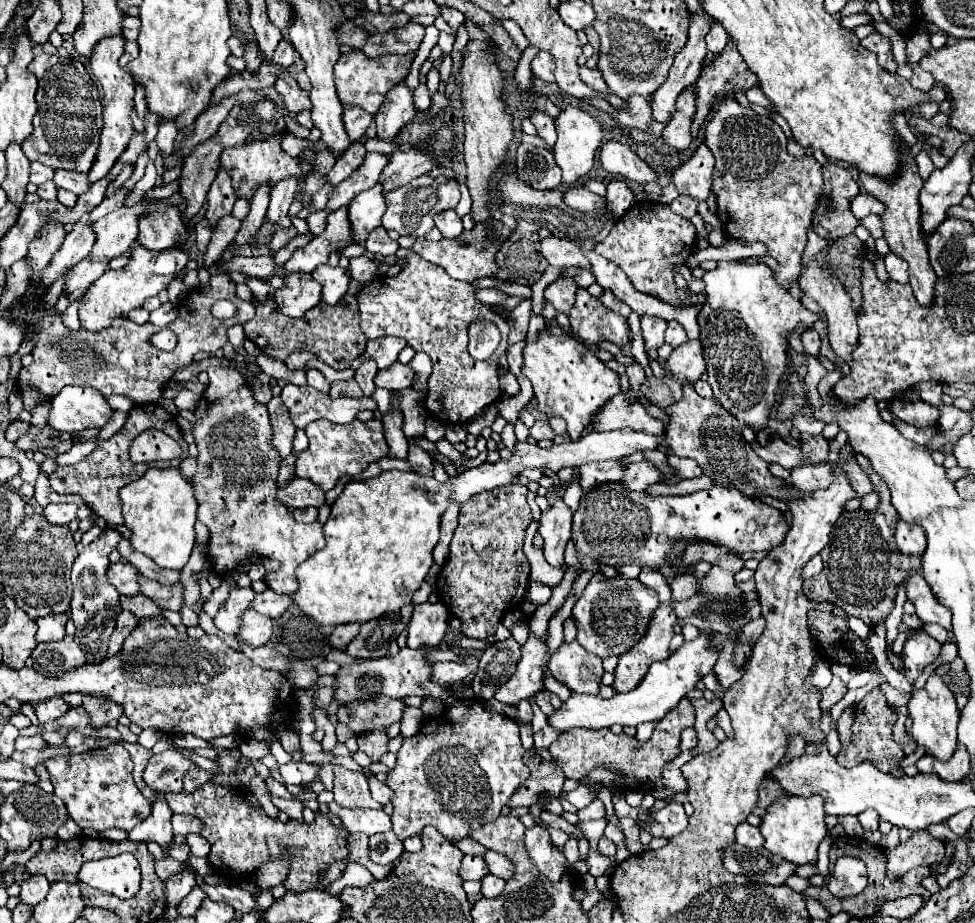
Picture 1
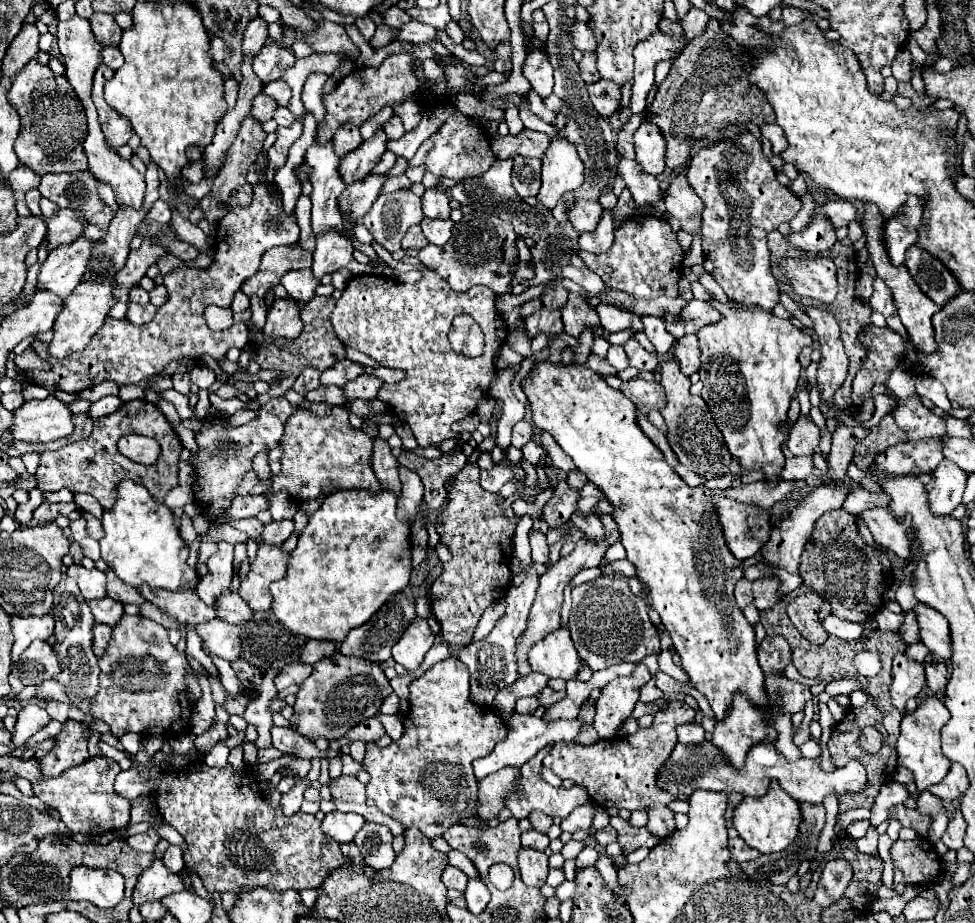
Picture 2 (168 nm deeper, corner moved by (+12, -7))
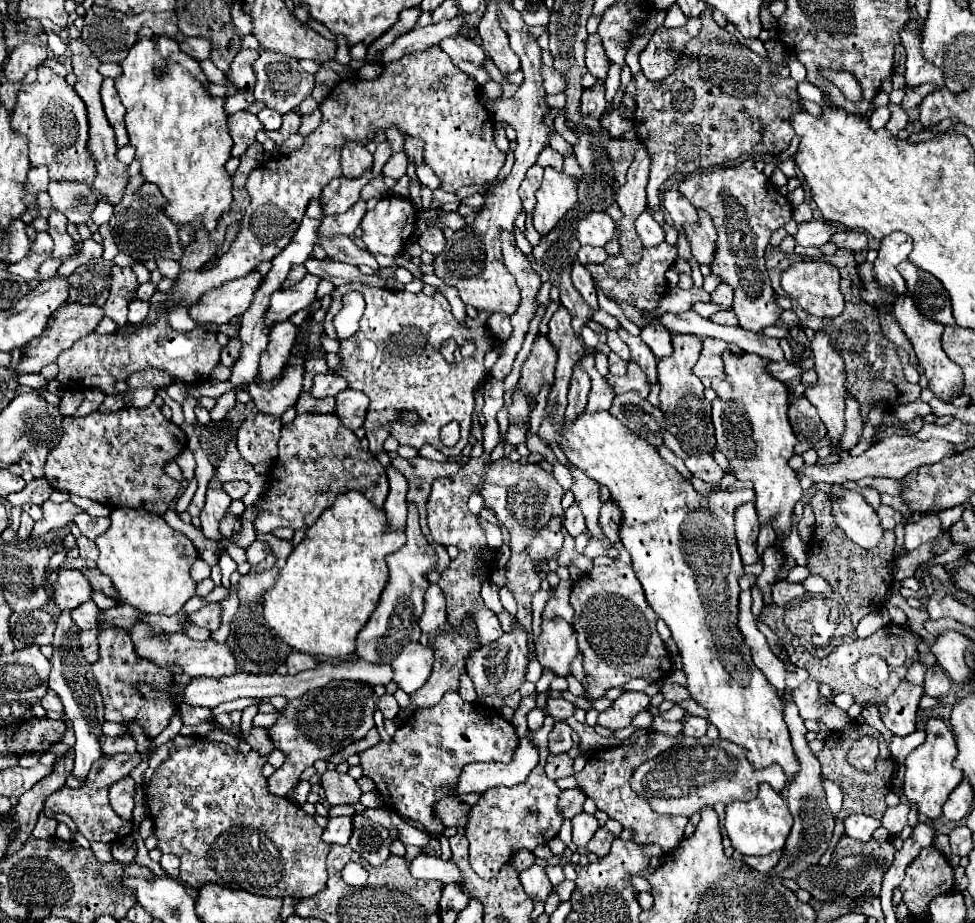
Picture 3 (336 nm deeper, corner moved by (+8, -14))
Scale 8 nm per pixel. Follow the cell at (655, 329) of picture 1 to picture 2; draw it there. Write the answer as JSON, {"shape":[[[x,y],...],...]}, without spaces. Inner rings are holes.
{"shape":[[[630,338],[630,340],[624,344],[624,350],[626,350],[628,358],[630,358],[630,366],[634,366],[634,368],[650,370],[650,372],[652,372],[652,370],[656,368],[656,364],[658,364],[658,356],[646,352],[636,338]]]}

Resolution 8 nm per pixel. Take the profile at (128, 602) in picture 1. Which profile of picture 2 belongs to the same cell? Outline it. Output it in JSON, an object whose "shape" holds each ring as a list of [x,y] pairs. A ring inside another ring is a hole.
{"shape":[[[110,596],[100,598],[100,600],[88,600],[88,606],[98,624],[112,626],[116,624],[116,620],[120,620],[120,616],[124,616],[124,604],[112,600]]]}

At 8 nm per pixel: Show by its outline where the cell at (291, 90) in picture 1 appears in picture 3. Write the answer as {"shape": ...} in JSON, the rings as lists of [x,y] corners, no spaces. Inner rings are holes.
{"shape":[[[238,111],[230,115],[226,125],[233,141],[231,155],[234,157],[240,157],[246,151],[246,147],[256,141],[256,133],[262,129],[262,123],[258,121],[258,117],[248,111]]]}

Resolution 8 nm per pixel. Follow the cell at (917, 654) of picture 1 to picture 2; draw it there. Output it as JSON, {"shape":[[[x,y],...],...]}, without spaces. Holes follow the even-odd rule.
{"shape":[[[902,652],[896,654],[894,656],[894,664],[892,664],[892,686],[890,686],[892,704],[900,712],[906,712],[904,710],[906,702],[910,698],[916,698],[924,684],[926,684],[924,664],[904,656]]]}

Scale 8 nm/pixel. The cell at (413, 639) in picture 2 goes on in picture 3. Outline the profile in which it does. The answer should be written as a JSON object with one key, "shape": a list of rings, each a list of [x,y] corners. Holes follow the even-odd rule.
{"shape":[[[418,641],[408,643],[402,649],[402,653],[392,661],[394,669],[392,681],[398,685],[398,689],[412,695],[430,677],[432,663],[434,663],[434,651],[430,645],[424,647]]]}

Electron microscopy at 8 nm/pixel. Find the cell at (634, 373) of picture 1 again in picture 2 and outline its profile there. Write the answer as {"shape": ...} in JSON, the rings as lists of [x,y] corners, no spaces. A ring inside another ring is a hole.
{"shape":[[[610,346],[606,360],[608,360],[618,372],[622,372],[622,370],[628,368],[628,356],[626,356],[626,352],[624,352],[622,346]]]}

